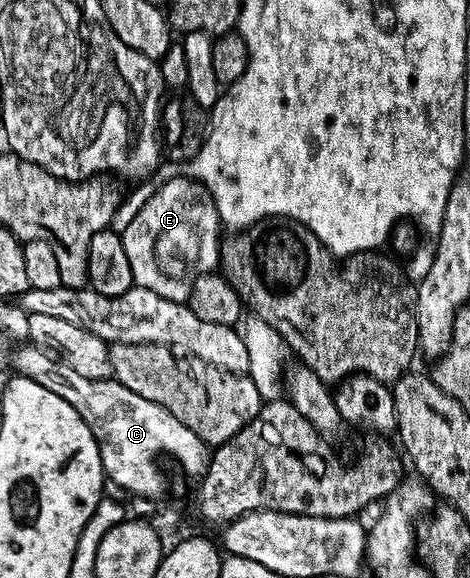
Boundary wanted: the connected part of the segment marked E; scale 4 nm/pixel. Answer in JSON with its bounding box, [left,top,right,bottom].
[122,175,222,303]

